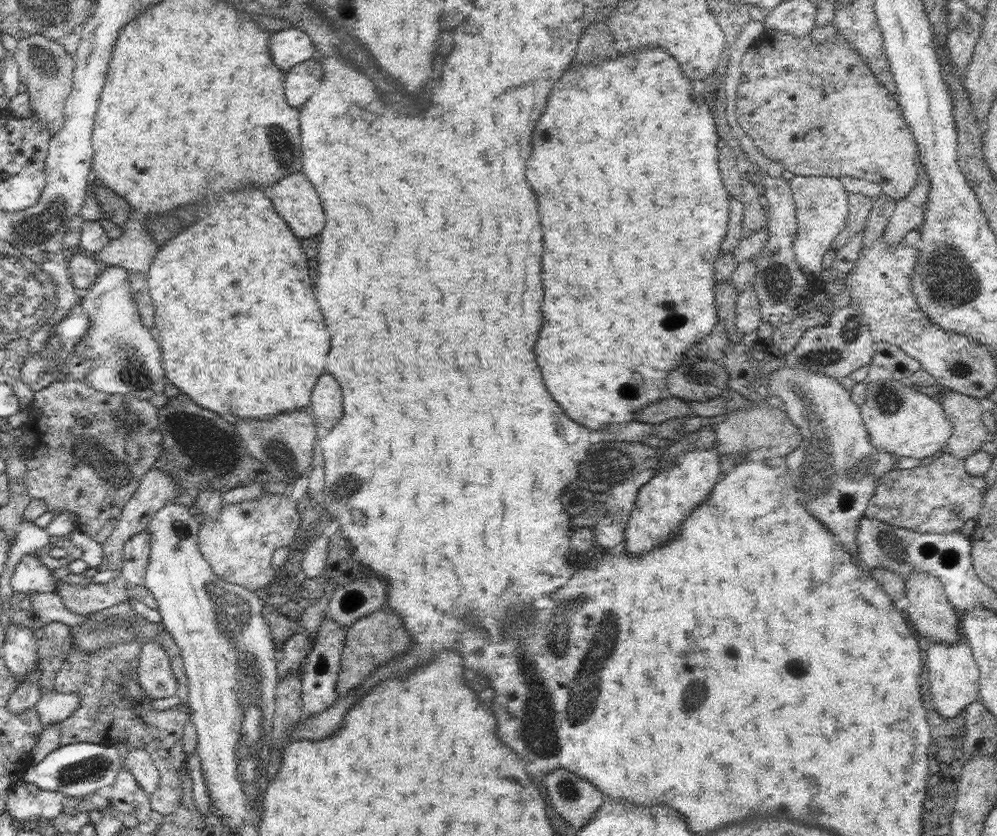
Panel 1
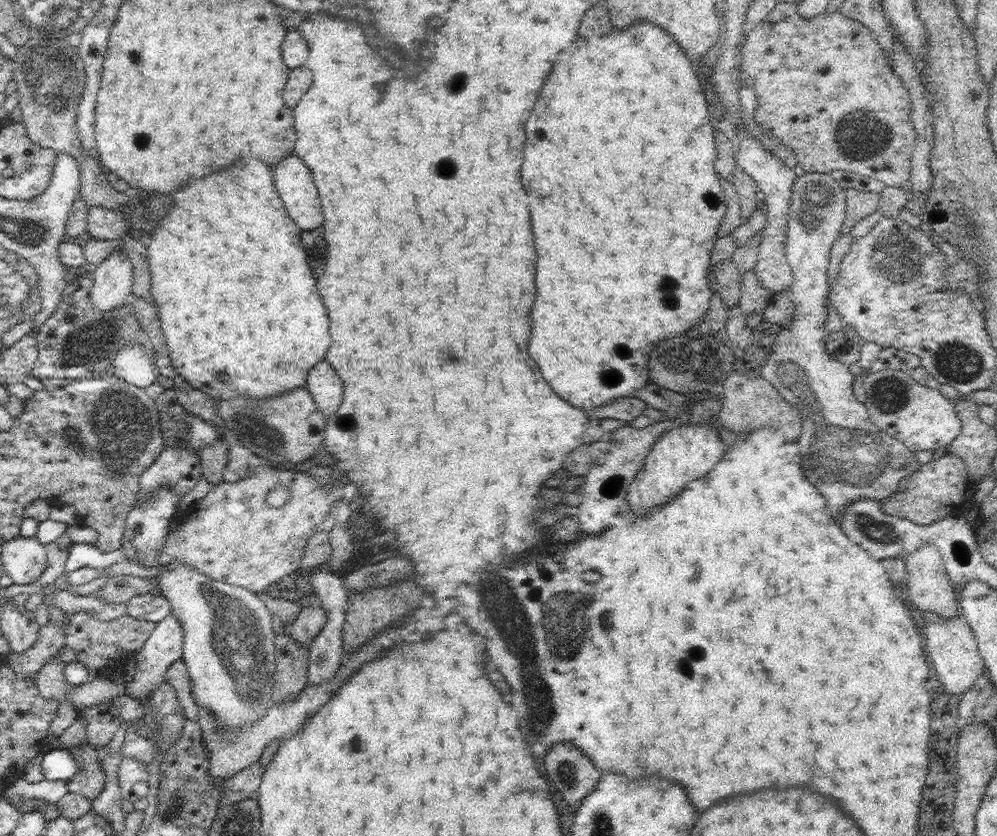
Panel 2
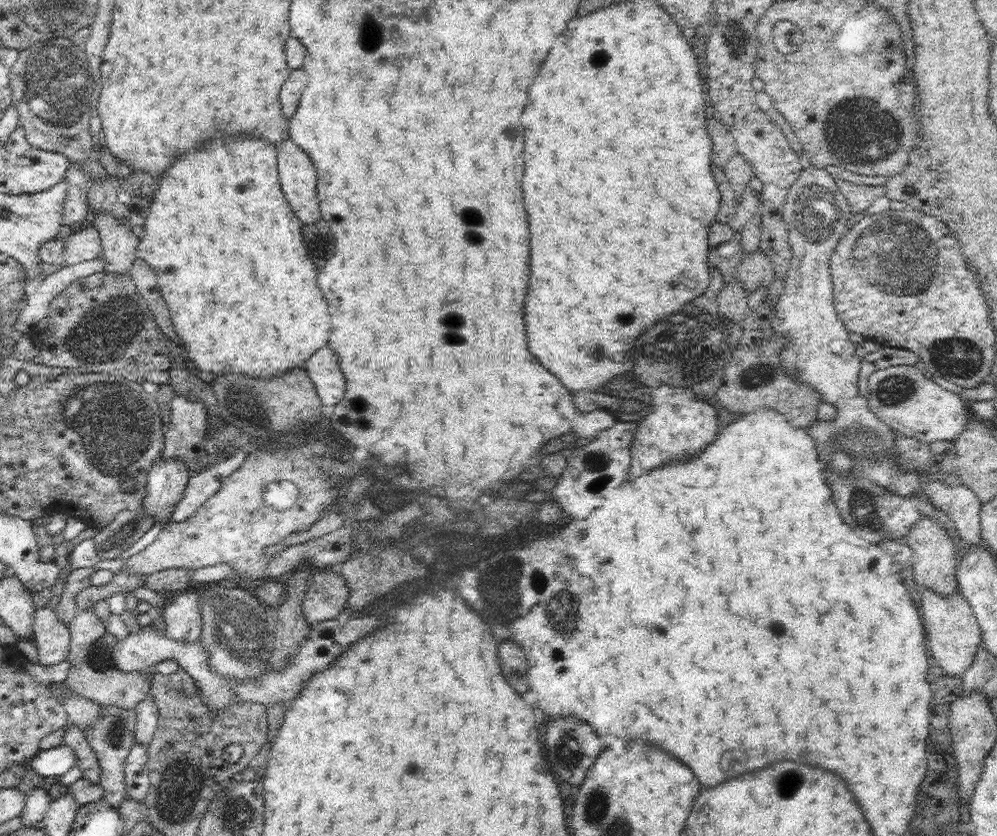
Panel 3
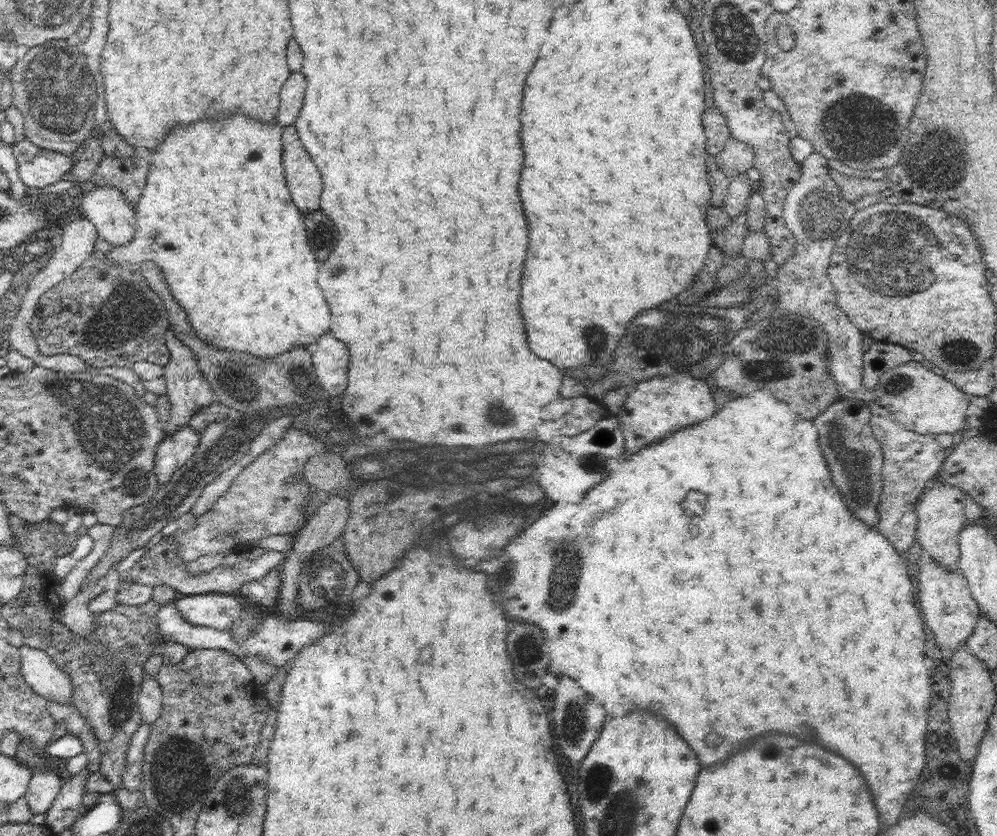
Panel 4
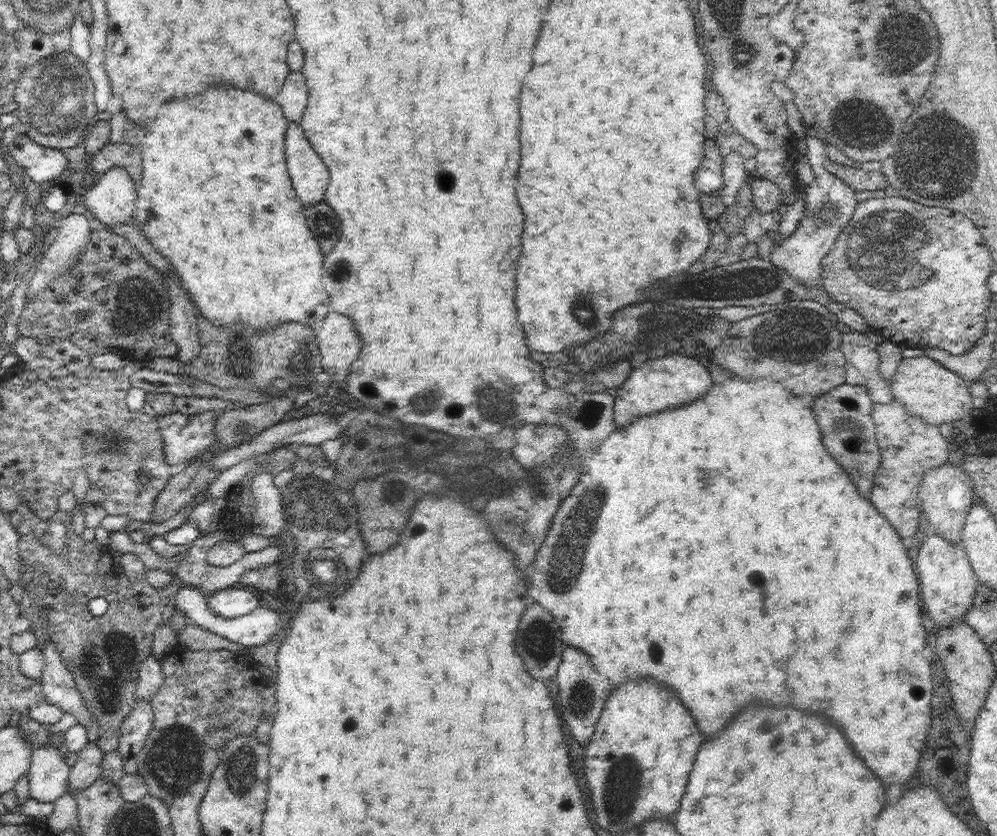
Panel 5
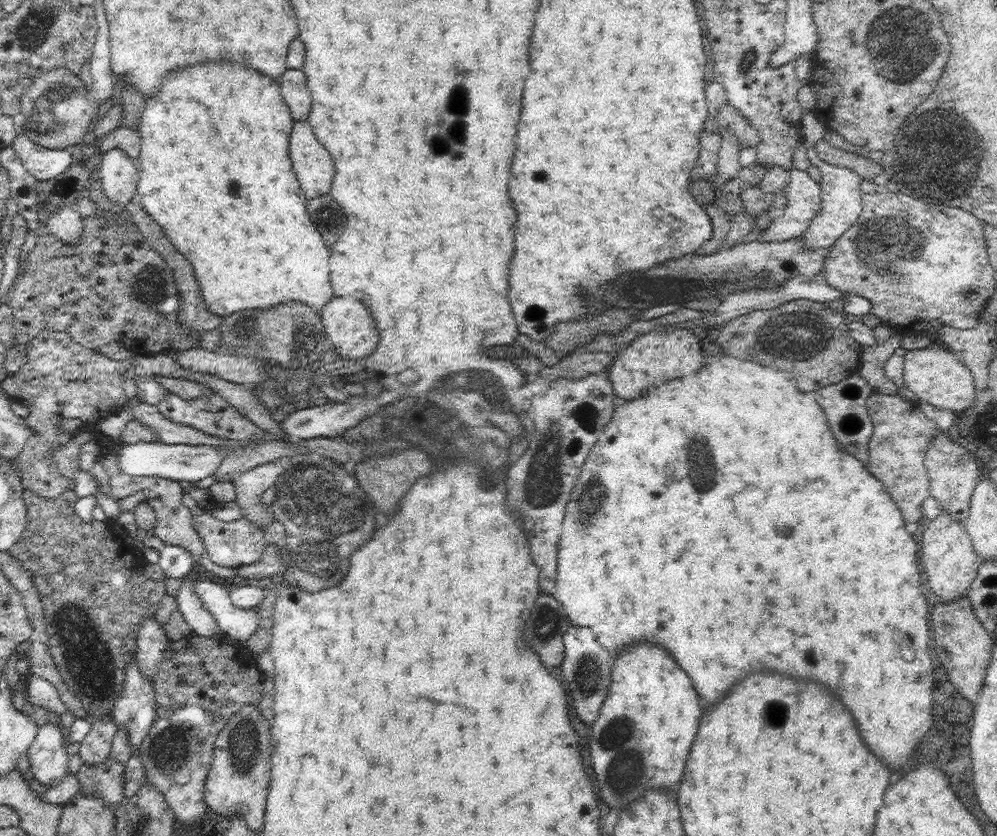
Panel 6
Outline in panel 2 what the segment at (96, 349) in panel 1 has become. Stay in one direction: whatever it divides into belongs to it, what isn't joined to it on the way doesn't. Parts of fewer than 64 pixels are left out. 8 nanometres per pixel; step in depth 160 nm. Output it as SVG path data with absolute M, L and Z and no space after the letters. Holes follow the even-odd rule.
M123 247L94 268L94 281L89 299L98 311L109 313L131 302L133 264ZM140 343L124 345L111 362L115 378L120 377L138 388L148 388L157 381L159 370Z

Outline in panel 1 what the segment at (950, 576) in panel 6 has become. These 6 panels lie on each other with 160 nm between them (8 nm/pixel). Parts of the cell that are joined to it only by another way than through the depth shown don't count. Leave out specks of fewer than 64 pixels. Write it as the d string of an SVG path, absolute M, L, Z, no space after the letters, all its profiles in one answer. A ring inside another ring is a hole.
M962 636L956 644L940 644L928 642L924 644L924 660L928 670L930 684L930 698L936 710L936 716L943 717L944 721L956 718L958 712L977 700L979 695L979 667L974 659L970 645Z

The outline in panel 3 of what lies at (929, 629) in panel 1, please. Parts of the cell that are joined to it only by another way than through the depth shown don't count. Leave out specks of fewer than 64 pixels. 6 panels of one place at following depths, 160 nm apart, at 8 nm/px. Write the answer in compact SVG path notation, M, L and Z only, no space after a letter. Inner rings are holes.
M923 514L923 517L910 529L910 532L905 536L904 541L912 549L914 559L911 561L913 568L913 579L920 586L927 586L940 596L948 598L959 590L957 583L957 563L959 557L955 551L955 544L949 535L949 532L937 521L935 516Z

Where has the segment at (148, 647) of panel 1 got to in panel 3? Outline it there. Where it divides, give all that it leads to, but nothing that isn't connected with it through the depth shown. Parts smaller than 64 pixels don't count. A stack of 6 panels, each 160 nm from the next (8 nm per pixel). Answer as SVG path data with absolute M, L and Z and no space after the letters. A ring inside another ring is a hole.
M194 587L169 601L160 618L165 635L176 642L196 642L201 633L201 602Z

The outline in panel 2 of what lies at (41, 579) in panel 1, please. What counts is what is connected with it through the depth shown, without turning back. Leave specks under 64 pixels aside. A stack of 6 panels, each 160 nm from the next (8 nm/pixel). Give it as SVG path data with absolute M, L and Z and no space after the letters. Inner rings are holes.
M16 536L5 540L1 561L5 574L14 584L32 584L47 567L46 547L34 537Z

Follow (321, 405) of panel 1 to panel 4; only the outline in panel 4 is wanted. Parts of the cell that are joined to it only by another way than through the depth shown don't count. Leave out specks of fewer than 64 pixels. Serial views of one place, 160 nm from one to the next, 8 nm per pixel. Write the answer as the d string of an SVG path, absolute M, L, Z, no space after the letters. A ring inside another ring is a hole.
M326 332L316 342L316 350L311 350L311 361L326 395L340 399L347 387L346 364L350 362L346 344Z

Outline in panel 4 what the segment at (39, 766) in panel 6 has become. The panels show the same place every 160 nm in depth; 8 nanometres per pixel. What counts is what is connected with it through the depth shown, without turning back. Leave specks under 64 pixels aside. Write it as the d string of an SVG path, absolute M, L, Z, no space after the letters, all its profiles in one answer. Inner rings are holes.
M50 768L34 771L25 793L26 801L33 815L47 812L60 793L63 781Z

